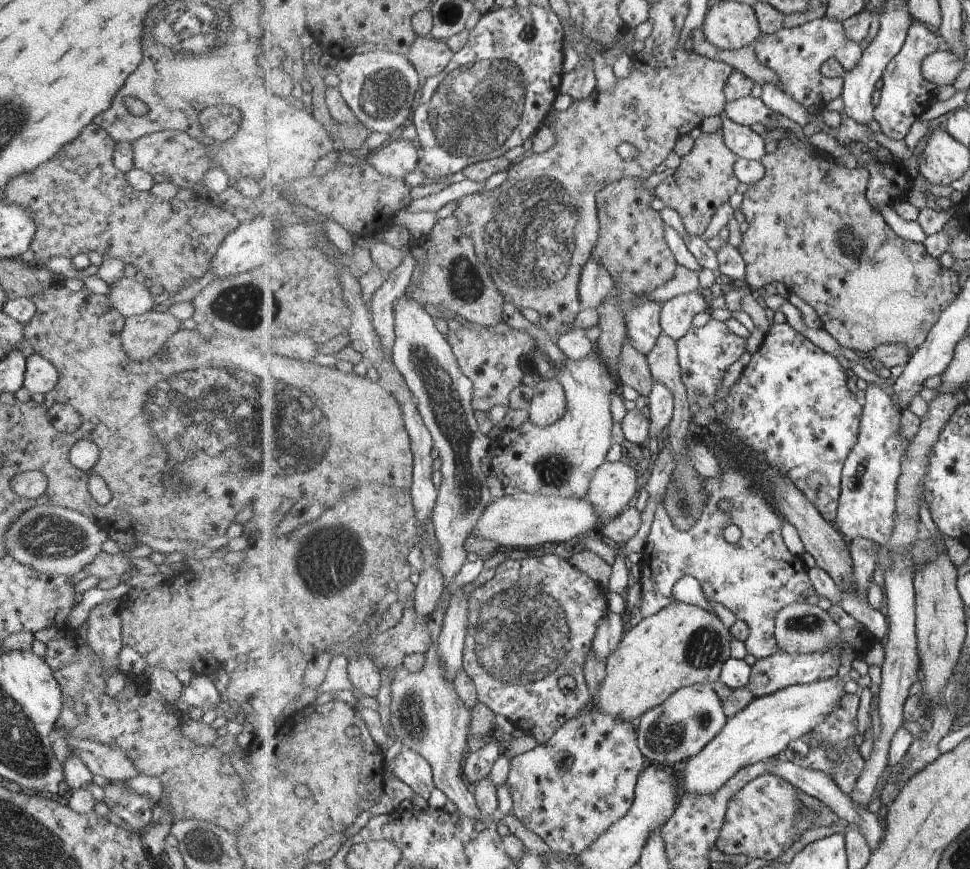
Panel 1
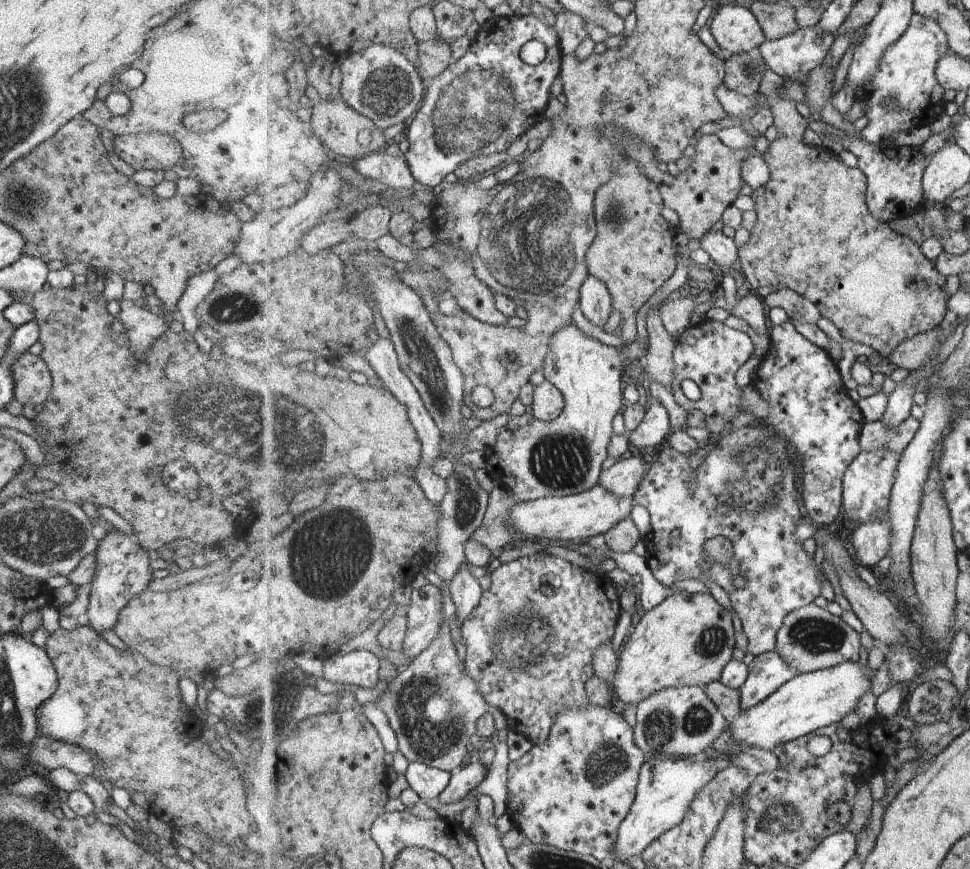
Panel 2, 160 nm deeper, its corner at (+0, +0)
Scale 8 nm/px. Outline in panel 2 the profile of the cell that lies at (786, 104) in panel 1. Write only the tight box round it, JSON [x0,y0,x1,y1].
[837,133,933,223]

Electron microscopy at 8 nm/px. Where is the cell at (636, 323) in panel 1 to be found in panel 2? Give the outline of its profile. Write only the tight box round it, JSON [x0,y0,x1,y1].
[485,323,645,500]

